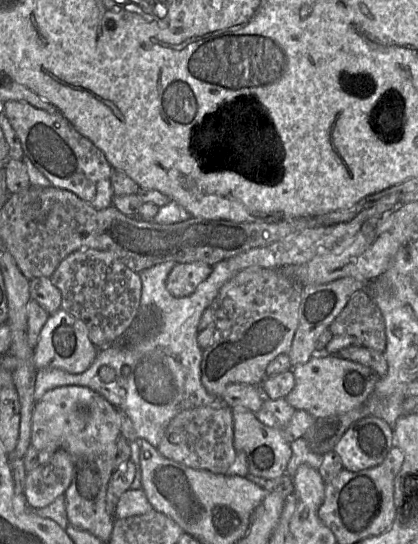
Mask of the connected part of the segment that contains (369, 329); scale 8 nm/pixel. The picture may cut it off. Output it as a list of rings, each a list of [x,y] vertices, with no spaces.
[[[365,289],[358,290],[347,302],[340,314],[330,324],[328,329],[331,331],[333,336],[353,336],[360,341],[360,345],[383,352],[386,347],[386,333],[385,323],[381,315],[380,309],[377,307],[373,299],[370,297]]]

